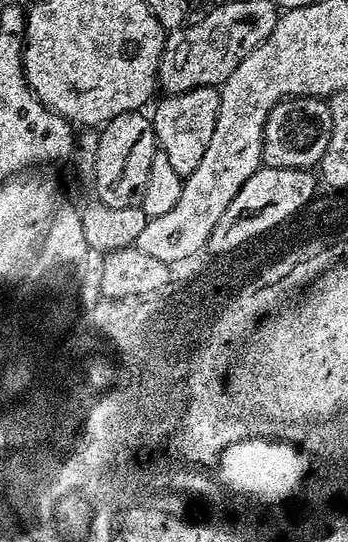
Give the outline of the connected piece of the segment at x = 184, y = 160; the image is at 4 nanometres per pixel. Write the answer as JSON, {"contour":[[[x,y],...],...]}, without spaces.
{"contour":[[[215,86],[194,87],[181,94],[169,94],[155,103],[156,111],[151,111],[152,127],[156,133],[159,153],[170,160],[174,172],[186,176],[198,168],[206,148],[210,145],[210,136],[214,136],[214,124],[218,124],[218,104],[220,91]]]}

